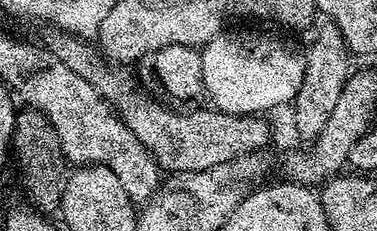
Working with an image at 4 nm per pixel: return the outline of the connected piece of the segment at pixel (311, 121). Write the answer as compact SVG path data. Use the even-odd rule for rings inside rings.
M324 23L320 29L320 45L312 45L308 53L303 54L304 58L304 78L302 87L296 92L296 100L292 113L292 121L296 124L296 133L301 137L301 142L311 143L326 127L334 107L338 104L338 95L342 95L342 87L346 87L348 78L353 72L353 58L350 50L344 44L343 37L331 24Z

